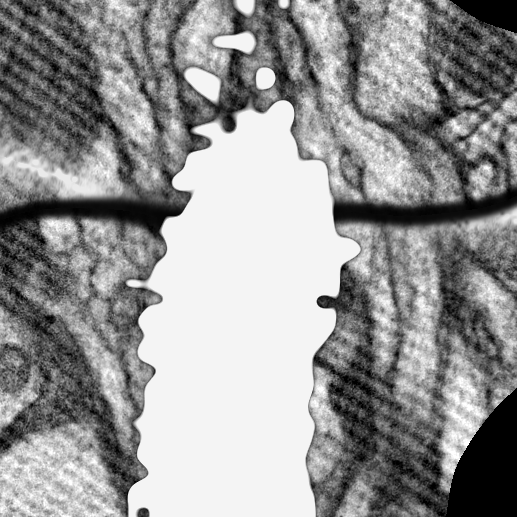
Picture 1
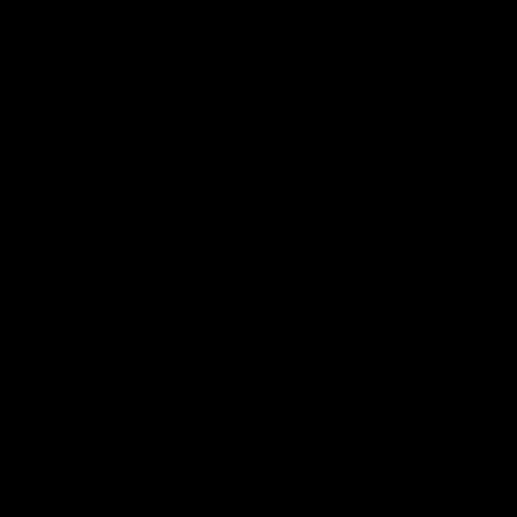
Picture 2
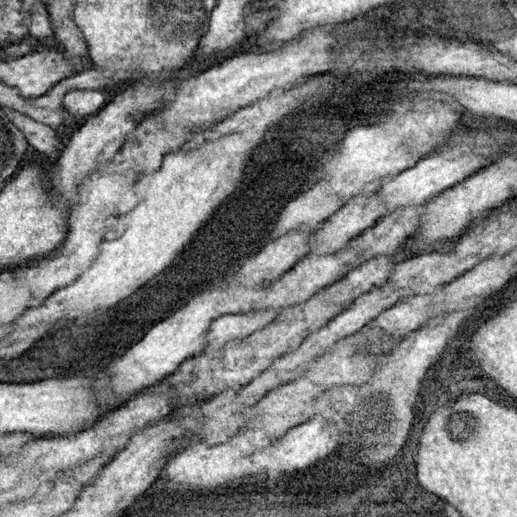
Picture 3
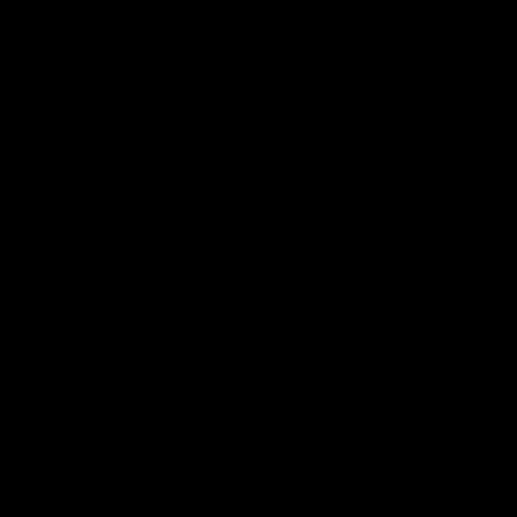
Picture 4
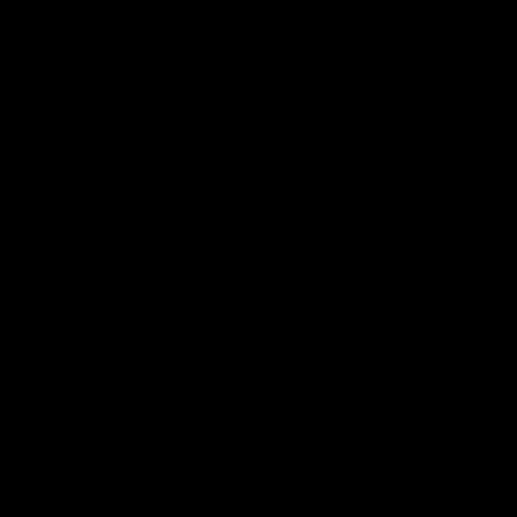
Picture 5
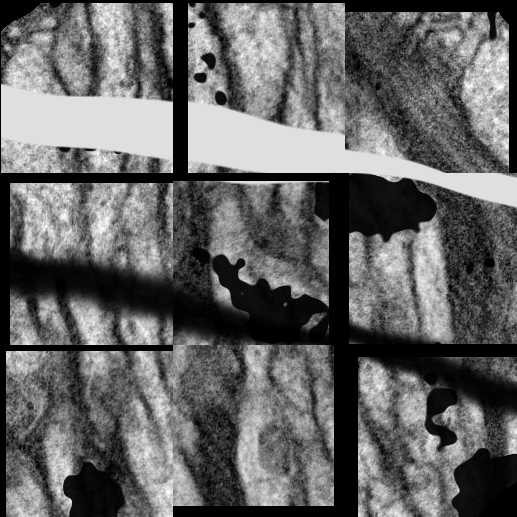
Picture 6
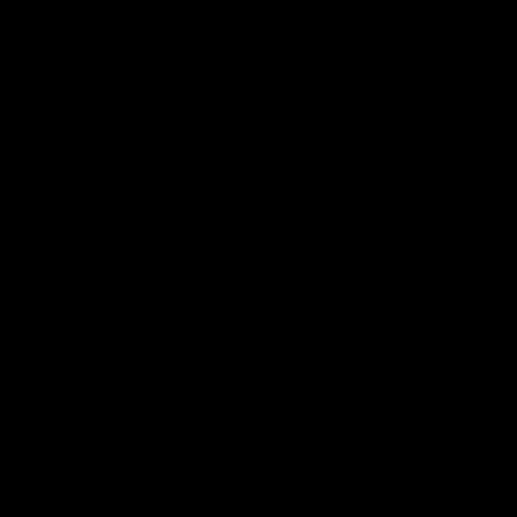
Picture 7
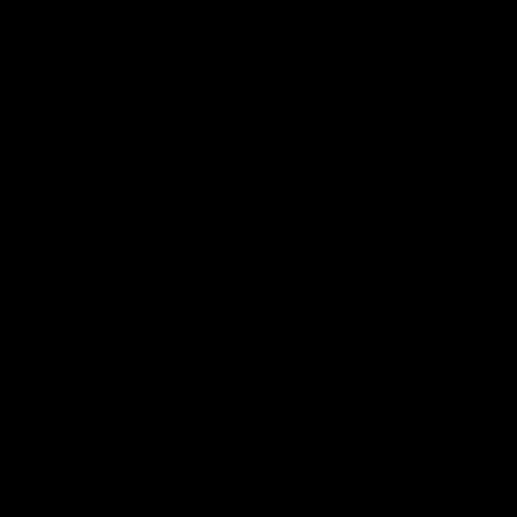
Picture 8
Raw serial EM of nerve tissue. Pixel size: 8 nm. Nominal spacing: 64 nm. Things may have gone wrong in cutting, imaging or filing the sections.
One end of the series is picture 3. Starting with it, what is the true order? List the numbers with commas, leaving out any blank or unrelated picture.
3, 1, 6

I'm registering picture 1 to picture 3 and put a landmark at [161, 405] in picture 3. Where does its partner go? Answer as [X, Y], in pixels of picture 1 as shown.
[170, 149]

